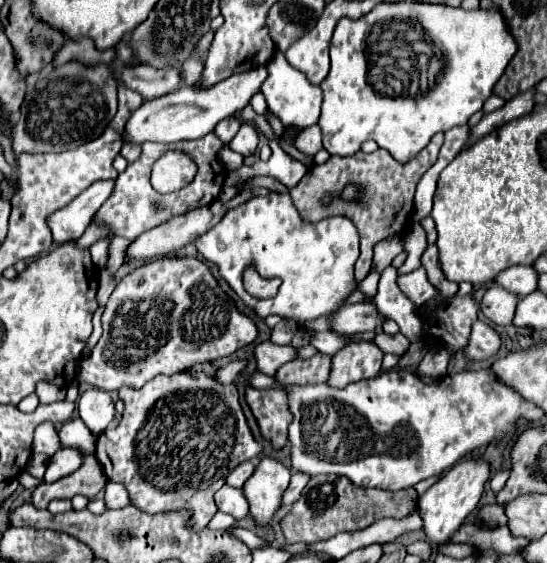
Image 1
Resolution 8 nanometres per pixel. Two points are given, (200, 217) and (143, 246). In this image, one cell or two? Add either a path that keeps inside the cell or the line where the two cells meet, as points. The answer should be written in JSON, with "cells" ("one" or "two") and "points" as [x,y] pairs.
{"cells":"one","points":[[146,246]]}

